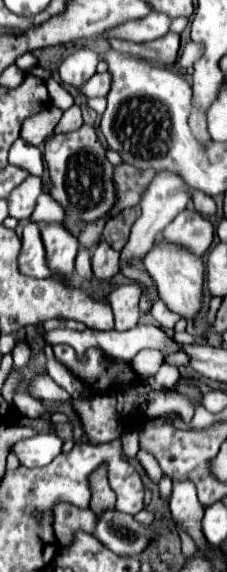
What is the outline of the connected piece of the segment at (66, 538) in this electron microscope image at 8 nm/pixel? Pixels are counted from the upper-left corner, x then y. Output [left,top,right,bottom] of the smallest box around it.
[55,505,95,545]

